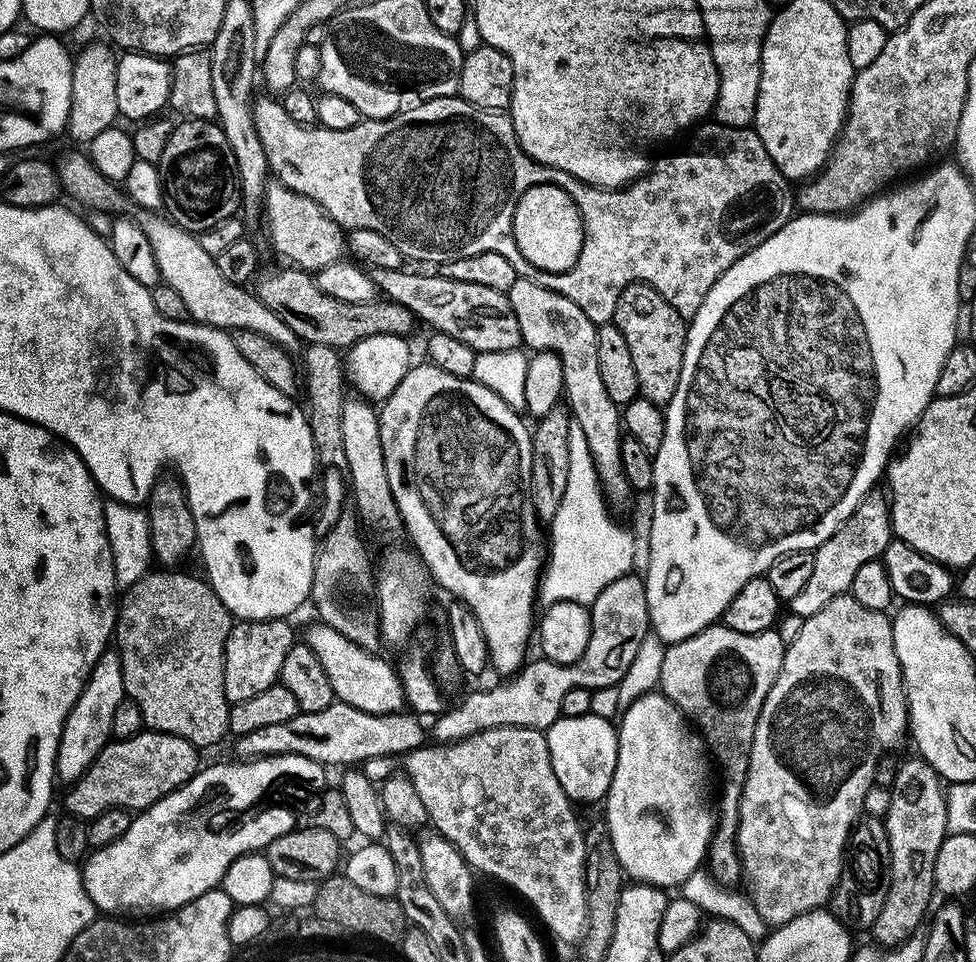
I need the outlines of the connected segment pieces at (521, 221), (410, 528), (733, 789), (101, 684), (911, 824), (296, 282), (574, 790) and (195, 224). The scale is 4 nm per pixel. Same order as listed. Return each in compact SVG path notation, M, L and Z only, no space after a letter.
M535 184L515 204L514 236L522 256L542 270L570 270L580 261L585 240L584 219L577 204L561 187Z
M427 362L409 367L408 373L398 382L394 394L390 394L388 399L383 401L379 409L380 429L382 430L382 455L386 457L386 478L390 478L390 490L394 494L394 502L400 511L400 523L403 531L408 531L408 536L416 540L420 536L420 516L428 515L430 523L436 527L436 548L456 556L456 564L449 568L432 568L431 579L436 580L452 596L460 599L459 603L472 611L476 621L482 626L482 634L486 634L488 643L488 659L493 669L497 668L506 674L515 674L520 671L529 655L527 644L528 639L534 636L534 616L532 620L532 607L538 604L538 589L540 587L540 577L546 567L546 548L539 544L540 532L536 529L538 517L535 506L532 504L531 496L531 444L532 432L524 425L525 417L515 408L511 408L494 390L482 386L474 379L463 380L454 378L454 374L446 374L446 370L438 370L438 366Z
M717 622L710 628L703 628L690 638L667 645L664 649L659 691L663 692L670 702L674 702L685 717L691 721L706 748L706 743L708 743L708 748L712 751L717 766L720 767L720 776L724 779L720 784L720 801L715 801L714 804L712 841L708 845L706 857L707 871L722 885L736 886L742 880L740 855L736 849L736 831L738 830L740 799L748 773L748 755L752 749L754 726L758 722L762 702L766 702L766 694L770 694L770 686L774 686L778 678L784 661L785 647L786 640L783 640L776 630L758 634L742 634L738 630L730 630L723 622Z
M105 651L100 661L92 667L88 681L84 683L84 689L80 691L80 697L74 702L64 723L60 745L56 751L56 780L59 783L64 783L64 786L75 784L76 779L87 770L92 759L107 746L112 736L114 714L125 699L119 651Z
M913 758L897 767L894 784L888 793L888 812L882 817L882 827L890 846L890 866L882 911L870 926L871 939L877 945L895 946L904 943L919 929L916 927L920 923L925 923L933 907L932 896L936 887L934 862L944 837L949 833L945 793L946 788L939 774L925 760Z
M287 266L281 272L272 272L260 284L258 295L260 301L305 345L321 344L327 348L347 350L366 338L374 338L378 334L411 337L412 327L417 327L418 321L406 306L387 298L375 298L366 302L339 301L326 294L316 284L316 277L311 271L304 271L297 266Z
M561 716L547 730L550 762L562 790L572 802L599 805L610 790L614 766L618 762L618 732L604 716Z
M187 118L179 123L172 129L170 142L166 142L158 165L164 187L162 208L172 223L182 230L199 234L237 215L236 207L242 204L242 193L236 179L234 154L219 123Z

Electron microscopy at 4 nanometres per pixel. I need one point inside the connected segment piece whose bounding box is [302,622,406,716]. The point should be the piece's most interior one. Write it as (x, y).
(365, 682)

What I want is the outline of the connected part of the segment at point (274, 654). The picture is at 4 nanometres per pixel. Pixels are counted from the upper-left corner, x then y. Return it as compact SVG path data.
M287 619L240 620L233 623L232 633L224 647L224 693L229 705L237 704L254 694L262 694L280 679L282 662L293 646L292 628Z

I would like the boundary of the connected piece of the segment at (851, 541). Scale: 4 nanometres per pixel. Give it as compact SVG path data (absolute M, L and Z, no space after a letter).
M873 490L864 497L864 501L856 507L854 514L838 526L838 530L826 542L812 552L814 558L814 570L802 594L798 594L790 602L790 608L797 618L813 616L826 606L836 596L845 595L851 589L854 582L854 573L859 567L866 566L866 562L881 559L886 546L894 538L892 535L892 519L888 513L889 501L885 493L880 490Z

